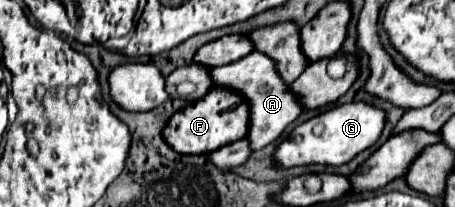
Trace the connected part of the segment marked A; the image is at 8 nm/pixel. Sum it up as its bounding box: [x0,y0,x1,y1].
[211,50,305,150]

